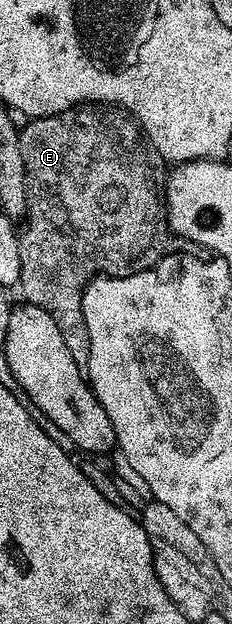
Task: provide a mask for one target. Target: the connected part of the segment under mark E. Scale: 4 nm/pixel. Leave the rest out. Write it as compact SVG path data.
M76 106L67 108L52 116L36 116L28 119L19 128L19 145L21 146L21 162L25 164L25 182L27 183L27 214L19 232L19 250L21 252L21 278L18 291L23 291L22 299L33 306L41 306L57 322L57 330L61 330L61 338L65 338L65 346L69 346L69 354L73 354L73 362L86 369L87 366L87 327L83 321L83 290L90 280L102 274L105 276L128 276L134 272L144 272L153 268L157 261L176 251L177 237L167 224L167 186L168 165L157 154L152 144L147 143L143 129L135 121L134 116L114 106Z

